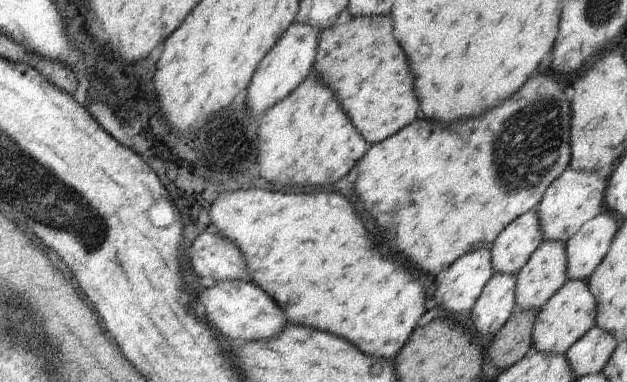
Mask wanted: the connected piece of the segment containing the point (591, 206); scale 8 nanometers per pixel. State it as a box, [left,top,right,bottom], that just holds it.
[535,168,607,242]

